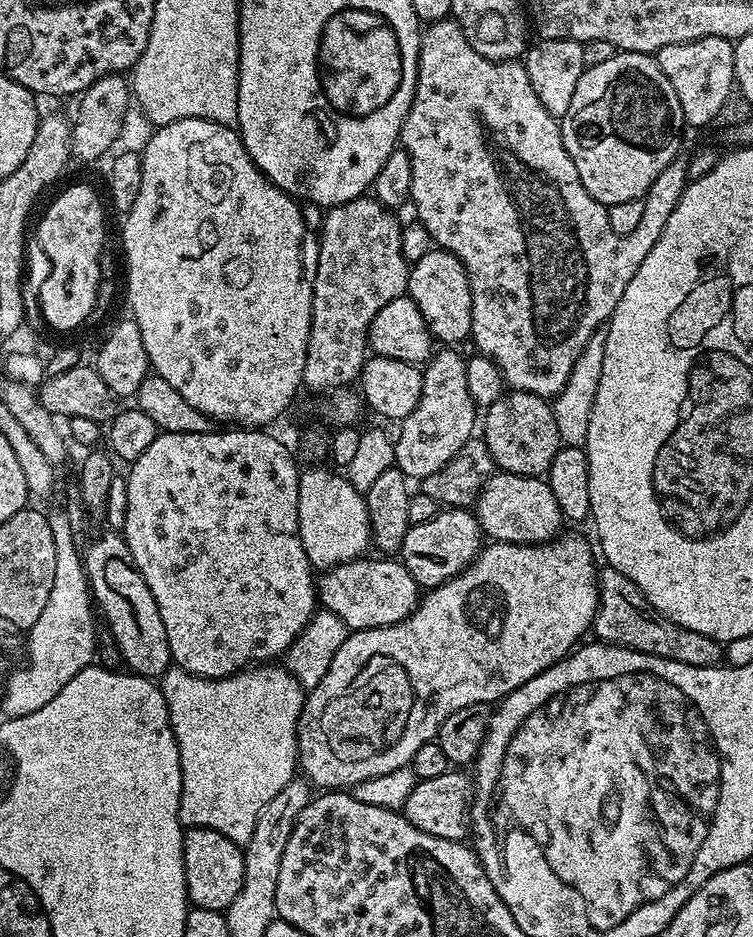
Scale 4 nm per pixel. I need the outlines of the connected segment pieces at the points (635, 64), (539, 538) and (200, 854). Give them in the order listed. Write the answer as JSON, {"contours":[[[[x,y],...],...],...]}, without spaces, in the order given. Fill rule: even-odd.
{"contours":[[[[617,51],[614,58],[601,62],[599,66],[585,68],[582,78],[578,78],[578,86],[574,89],[574,98],[570,102],[570,107],[566,109],[566,114],[560,120],[562,142],[566,146],[566,154],[570,154],[570,162],[574,162],[574,167],[578,169],[578,178],[582,178],[582,186],[586,186],[588,193],[605,206],[631,200],[644,200],[654,178],[658,178],[658,174],[662,174],[662,170],[666,170],[666,166],[670,166],[673,160],[677,159],[679,152],[676,151],[680,148],[680,135],[683,132],[686,132],[686,125],[682,106],[678,102],[678,94],[674,94],[674,86],[670,86],[670,78],[666,78],[666,74],[662,74],[655,59],[646,52]]],[[[493,471],[474,503],[474,515],[480,522],[480,531],[489,541],[501,544],[546,544],[556,539],[561,531],[560,507],[550,490],[547,479],[538,476],[519,476],[509,472]]],[[[190,828],[184,833],[184,869],[188,903],[193,908],[224,912],[242,890],[246,862],[244,848],[230,842],[226,834],[209,828]]]]}

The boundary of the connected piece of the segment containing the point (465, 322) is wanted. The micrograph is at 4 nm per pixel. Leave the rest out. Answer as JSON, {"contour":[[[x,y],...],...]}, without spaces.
{"contour":[[[433,247],[423,258],[418,258],[416,264],[411,265],[408,273],[407,296],[418,306],[422,318],[426,318],[426,326],[430,330],[433,341],[444,346],[460,346],[463,340],[467,341],[472,335],[472,299],[470,298],[470,282],[462,262],[454,254],[444,251],[443,248]]]}

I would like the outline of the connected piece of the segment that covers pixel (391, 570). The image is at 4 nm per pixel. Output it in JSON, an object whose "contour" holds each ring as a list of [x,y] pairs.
{"contour":[[[361,558],[329,568],[319,577],[318,600],[327,611],[338,614],[350,630],[385,628],[405,620],[422,599],[422,589],[406,566],[396,558]]]}

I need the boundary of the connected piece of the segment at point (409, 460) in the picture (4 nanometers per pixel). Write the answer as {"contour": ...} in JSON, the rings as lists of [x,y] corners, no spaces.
{"contour":[[[440,351],[427,361],[423,369],[422,398],[418,398],[418,406],[414,406],[411,414],[399,425],[400,433],[395,433],[394,436],[395,467],[416,482],[441,471],[478,428],[478,409],[470,398],[469,387],[466,386],[468,361],[463,355],[460,357],[456,353],[459,351]]]}

